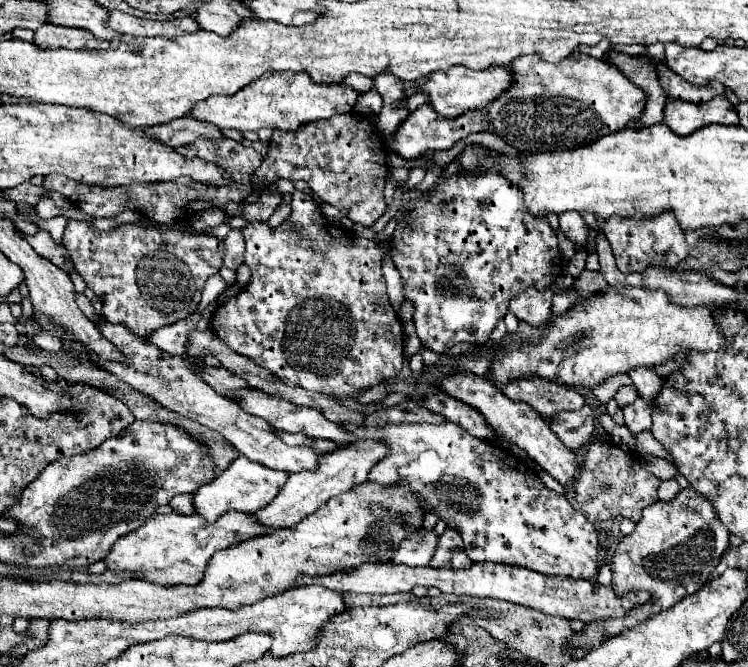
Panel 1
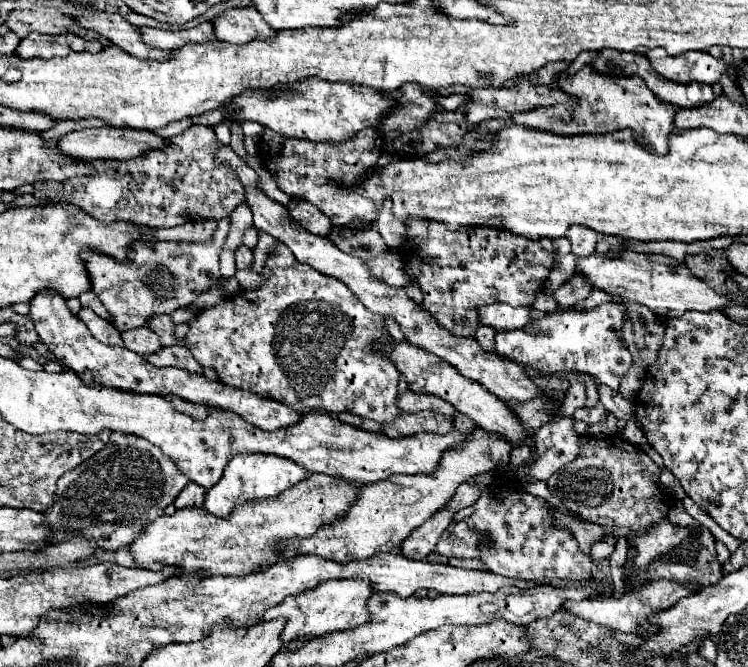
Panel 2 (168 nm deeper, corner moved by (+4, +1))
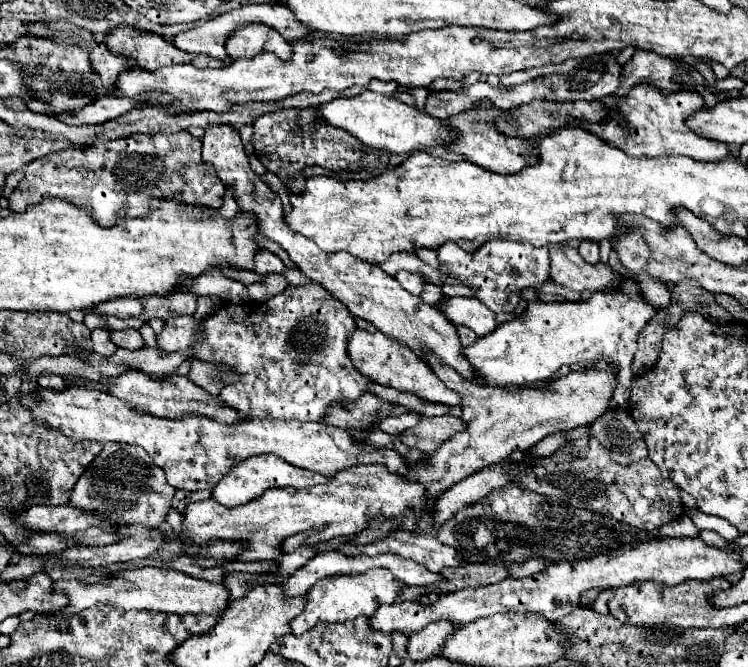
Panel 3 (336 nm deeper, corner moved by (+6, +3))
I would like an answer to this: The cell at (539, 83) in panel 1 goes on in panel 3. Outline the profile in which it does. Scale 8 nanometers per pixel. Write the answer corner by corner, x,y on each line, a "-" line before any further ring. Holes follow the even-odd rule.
634,87
628,97
618,99
616,111
620,111
628,123
632,123
632,135
628,131
620,131
620,127
600,127
600,123
576,123
582,129
596,133
600,139
622,149
632,157
658,157
658,155
688,155
696,161
720,161
726,159
732,151
726,143
716,143
712,139
696,135
688,129
686,119
696,111
704,109
704,97
696,91
676,91
670,95
660,95
660,91
652,91
652,87

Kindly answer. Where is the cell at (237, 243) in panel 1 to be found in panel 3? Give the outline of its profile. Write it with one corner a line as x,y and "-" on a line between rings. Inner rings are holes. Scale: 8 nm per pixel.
260,251
260,255
256,255
256,273
260,275
270,275
270,273
278,273
284,275
284,263
270,251

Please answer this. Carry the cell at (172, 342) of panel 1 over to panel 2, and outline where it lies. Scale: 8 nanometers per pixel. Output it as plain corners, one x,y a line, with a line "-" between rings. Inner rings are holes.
148,327
130,329
130,331
122,333
122,339
124,339
124,347
128,347
130,351
134,351
134,353
138,353
142,357
158,353
162,349
160,335
154,333
152,329
148,329

